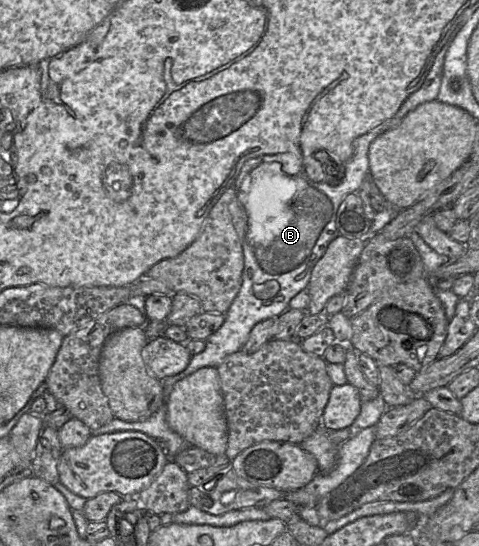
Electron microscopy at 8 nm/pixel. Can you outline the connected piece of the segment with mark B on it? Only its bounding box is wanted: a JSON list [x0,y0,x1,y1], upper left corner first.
[91,50,447,460]

